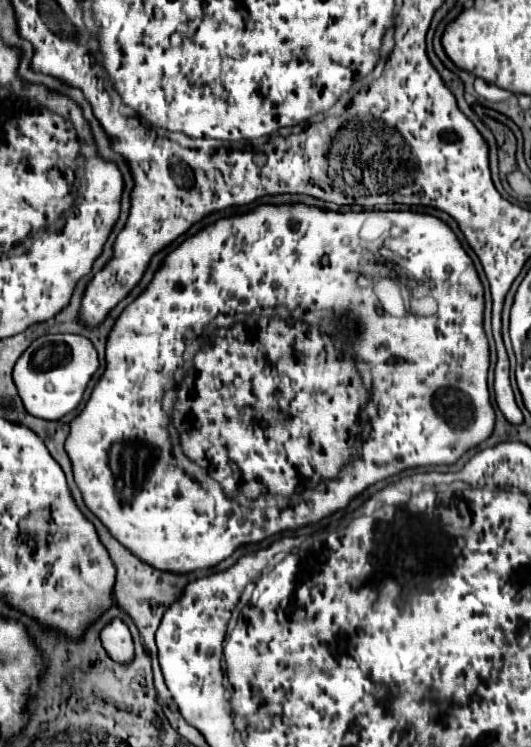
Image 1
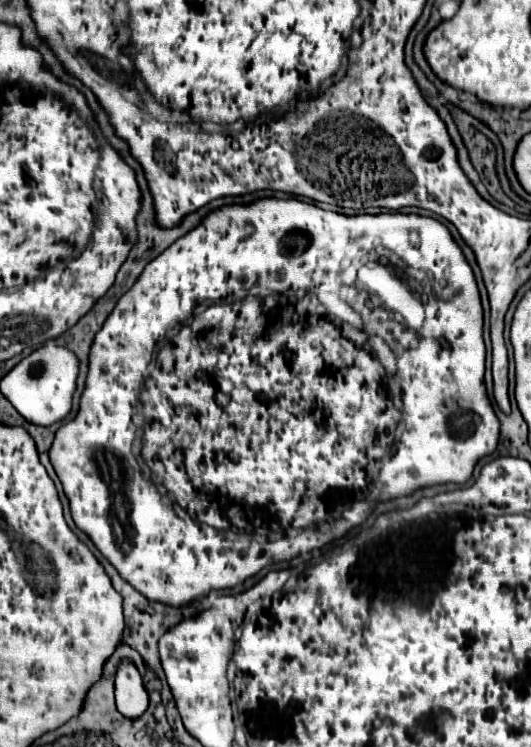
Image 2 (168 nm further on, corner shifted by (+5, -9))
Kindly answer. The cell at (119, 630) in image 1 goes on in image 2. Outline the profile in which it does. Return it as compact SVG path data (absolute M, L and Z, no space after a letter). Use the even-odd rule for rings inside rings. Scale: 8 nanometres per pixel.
M120 660L116 668L116 706L128 718L138 718L148 708L148 692L140 672L128 660Z

